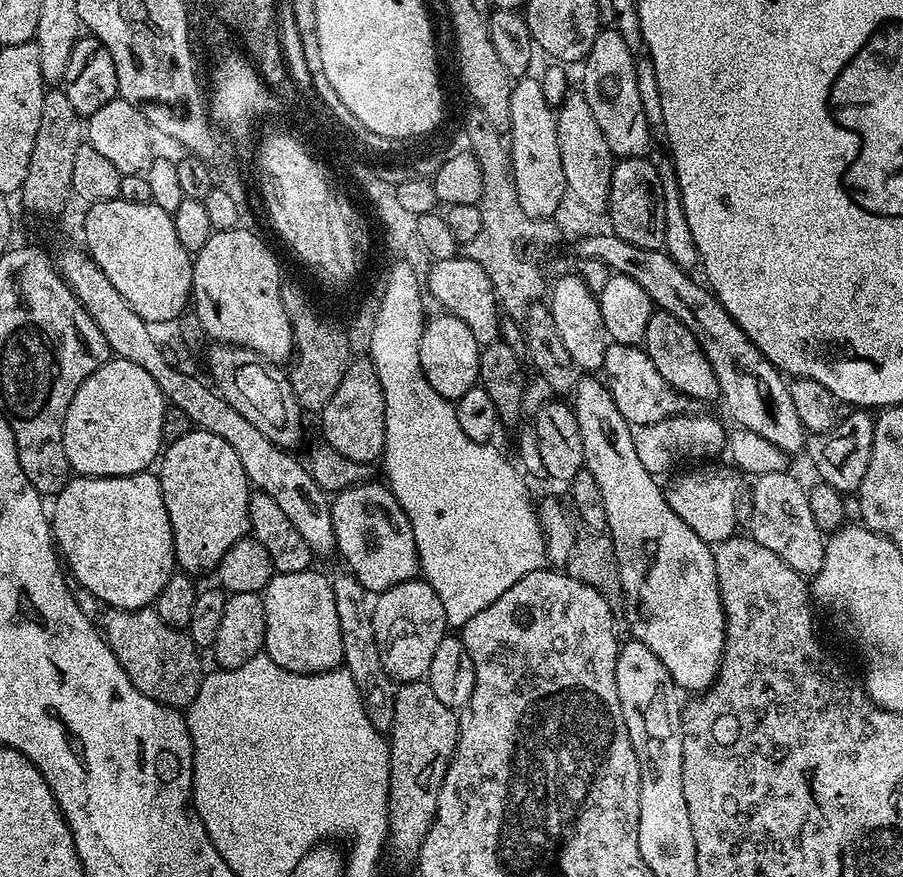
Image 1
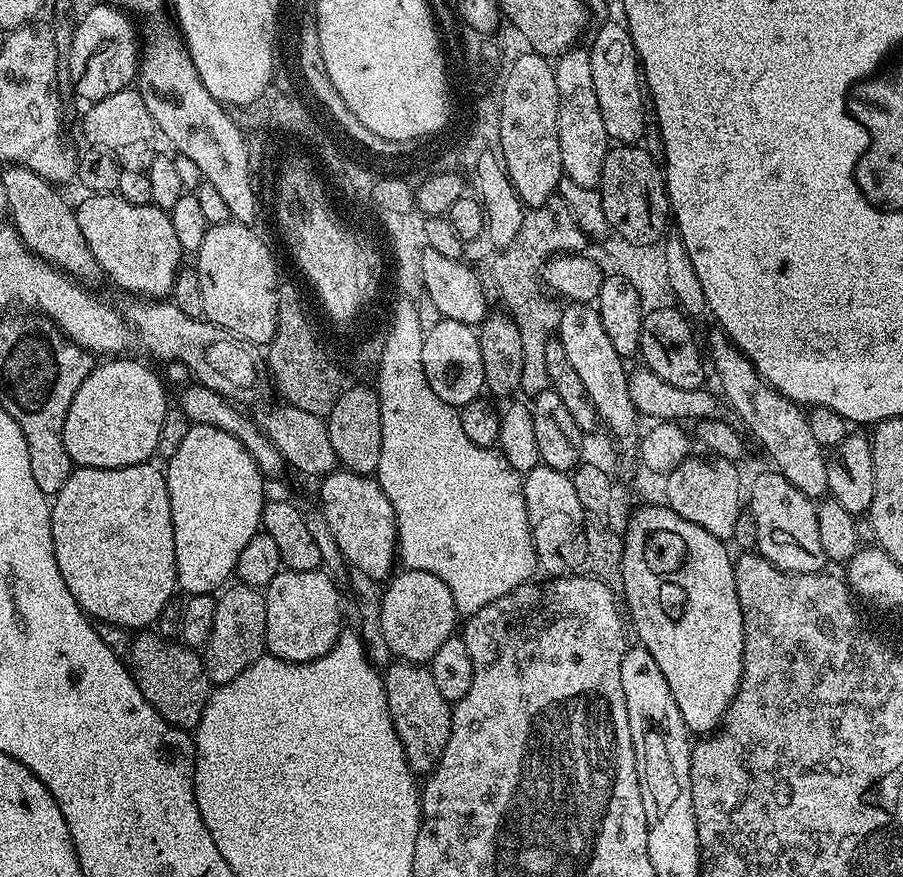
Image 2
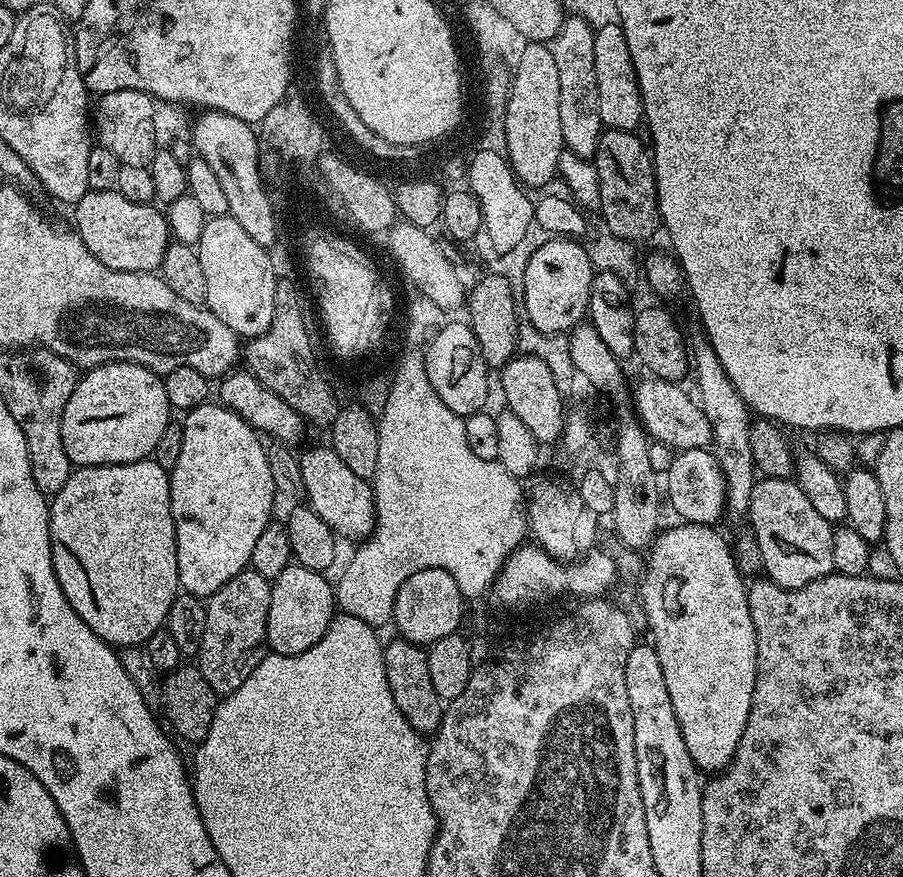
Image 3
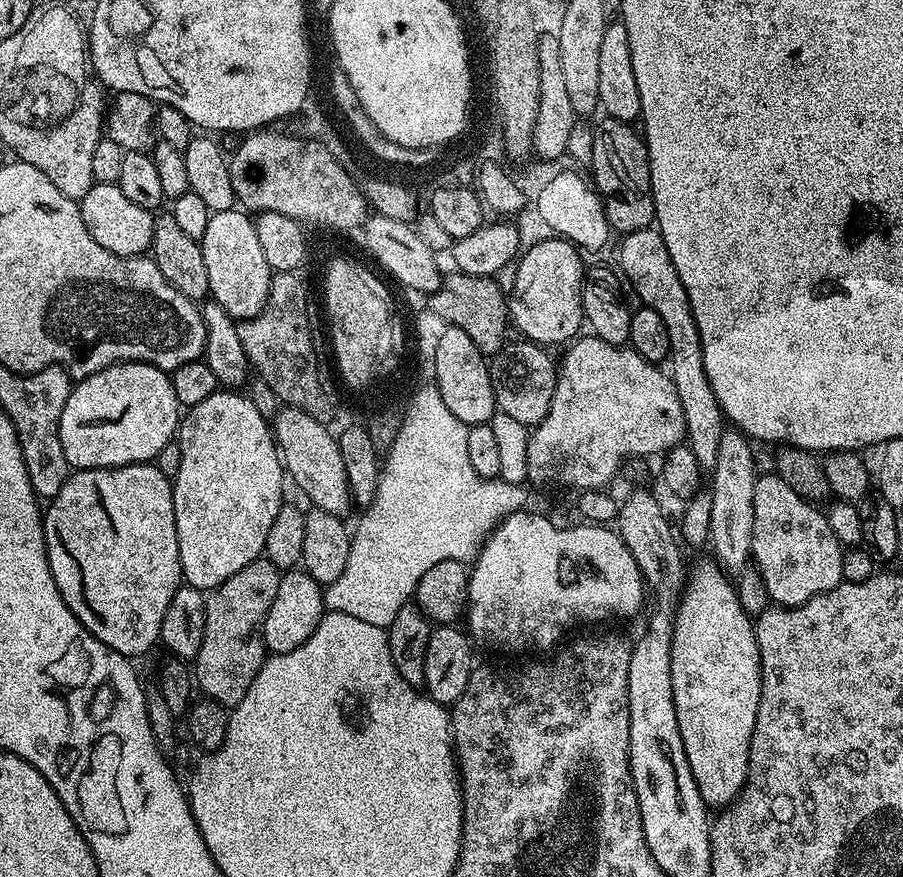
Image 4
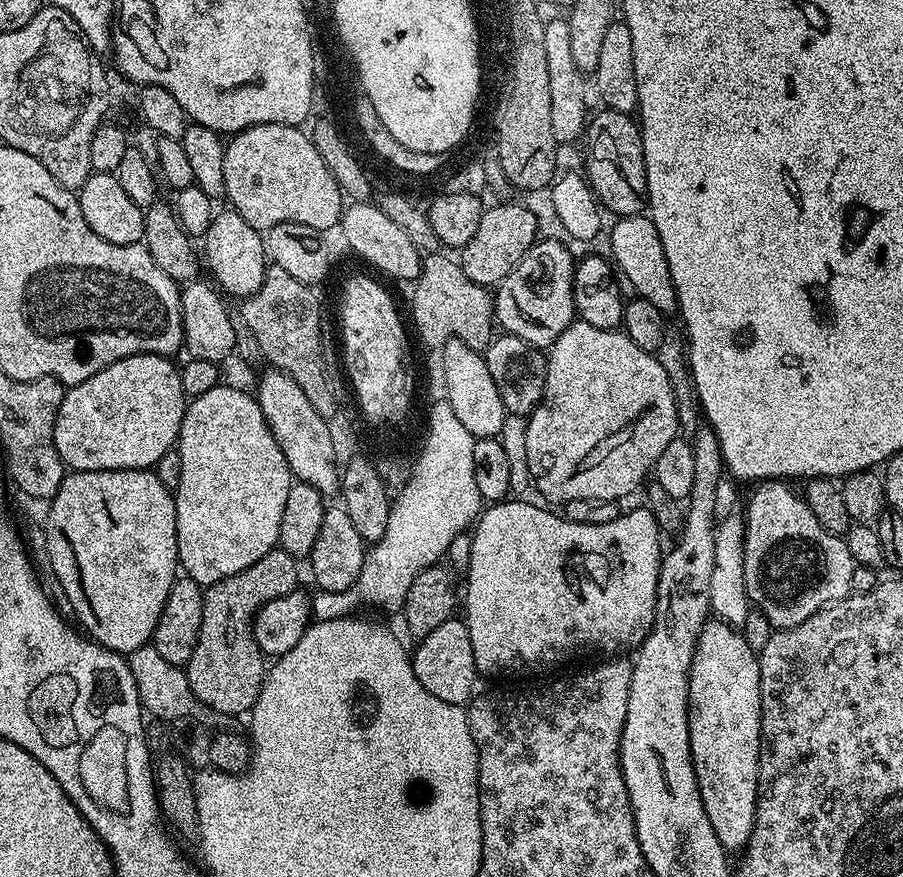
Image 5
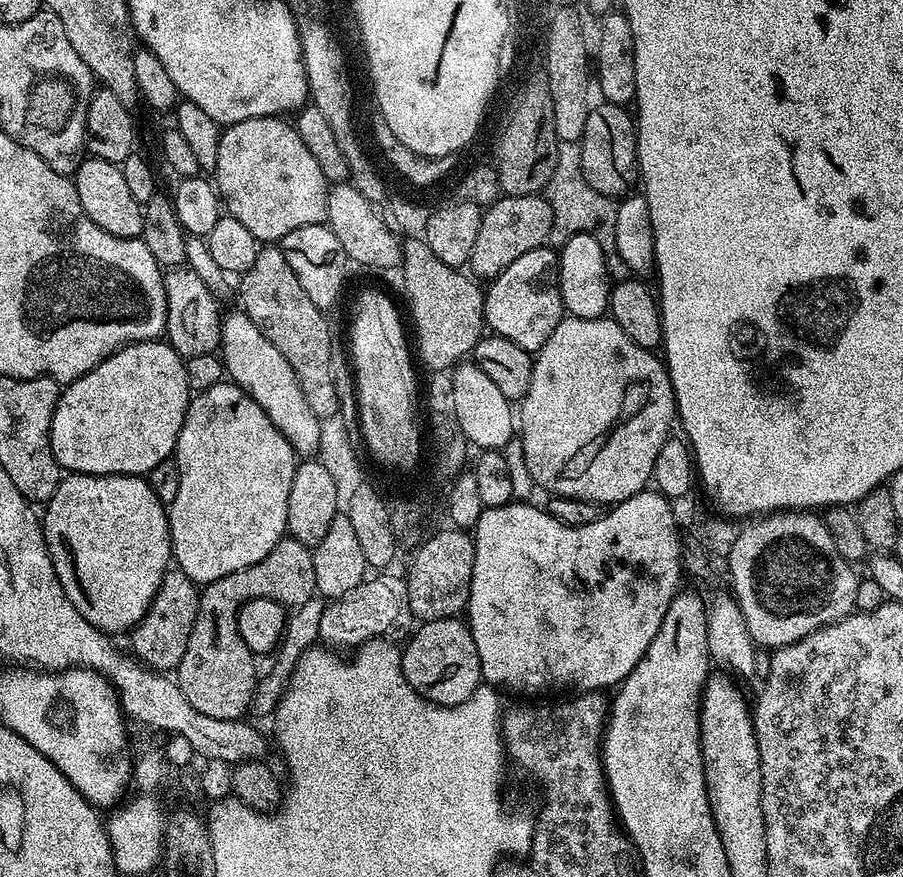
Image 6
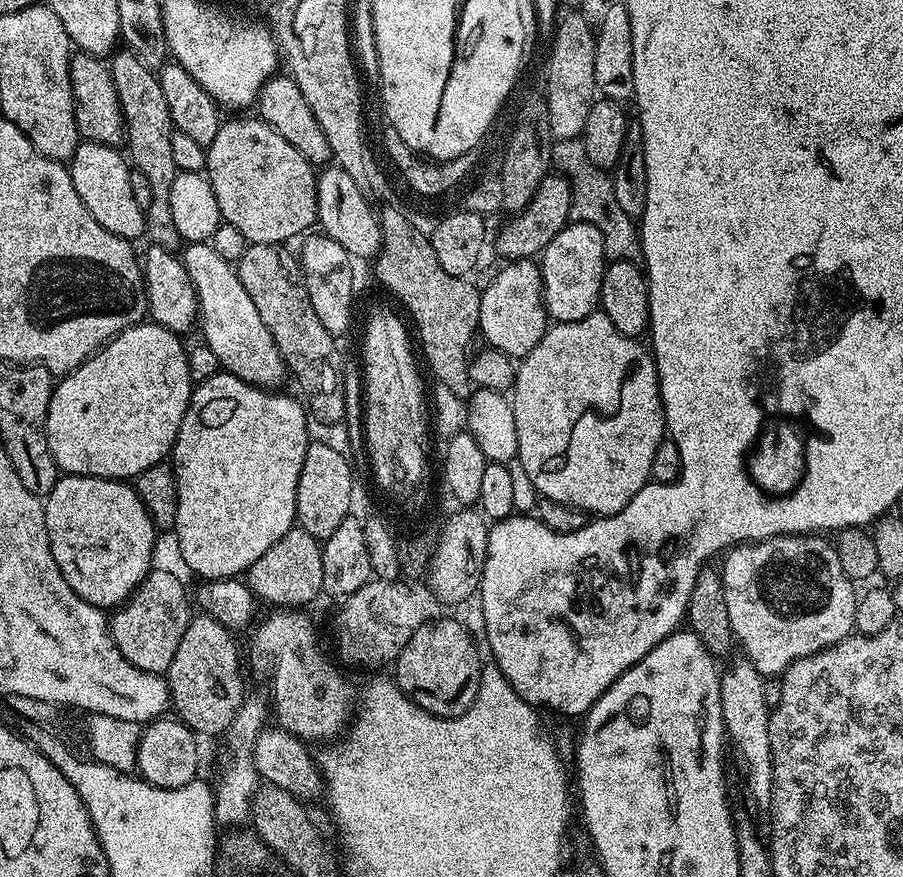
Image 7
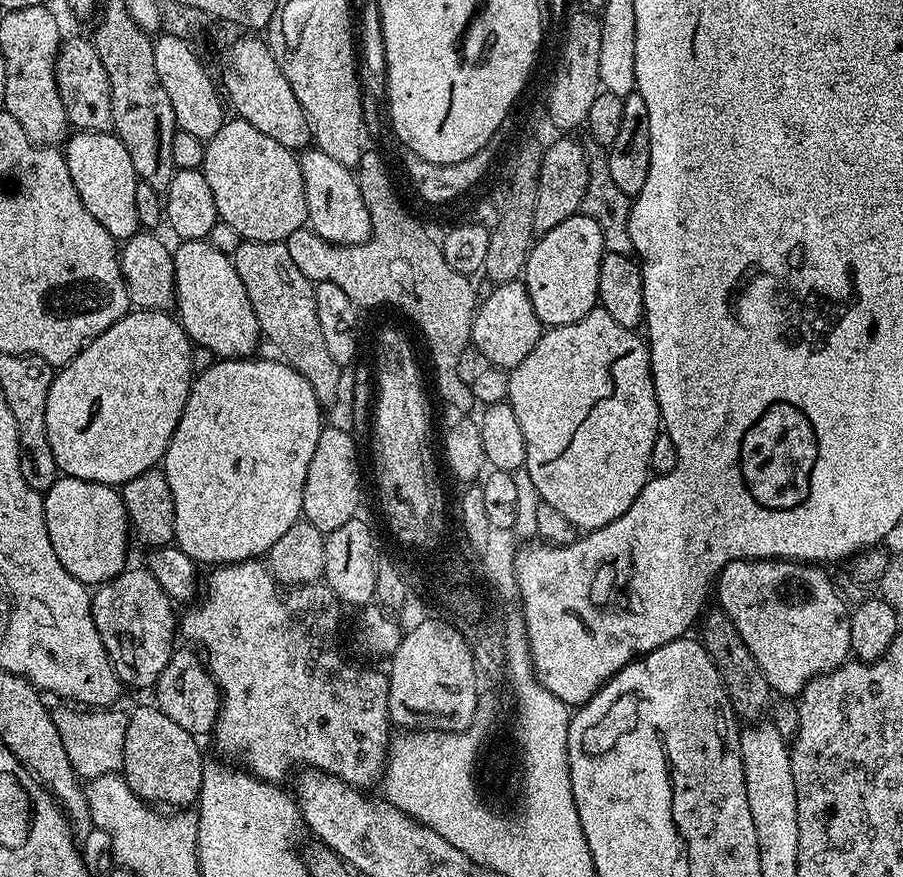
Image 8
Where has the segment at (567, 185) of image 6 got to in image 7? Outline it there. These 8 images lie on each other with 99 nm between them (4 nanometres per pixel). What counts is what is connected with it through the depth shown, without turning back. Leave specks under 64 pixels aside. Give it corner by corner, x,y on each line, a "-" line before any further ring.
583,139
558,142
558,146
554,146
552,164
560,167
557,169
572,184
569,221
597,228
604,239
604,255
609,261
625,260
631,264
637,263
641,259
637,221
628,216
622,206
618,206
618,198
614,198
611,175
589,162

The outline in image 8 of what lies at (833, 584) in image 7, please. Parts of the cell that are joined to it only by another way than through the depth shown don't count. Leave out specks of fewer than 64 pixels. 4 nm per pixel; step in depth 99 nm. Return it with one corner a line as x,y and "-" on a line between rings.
773,558
771,560
735,560
718,573
718,583
714,592
720,595
719,607
738,626
742,642
754,656
754,662
762,670
769,689
773,693
781,692
784,696
799,697
813,676
832,671
849,659
852,652
850,642
849,605
844,605
834,581
828,577
827,567
816,562

